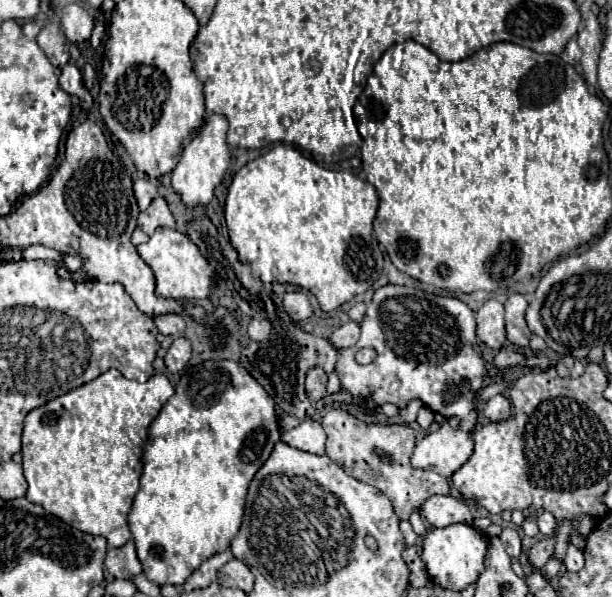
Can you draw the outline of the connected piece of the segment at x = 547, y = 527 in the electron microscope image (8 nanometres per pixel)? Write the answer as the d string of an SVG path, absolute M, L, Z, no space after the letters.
M543 513L543 515L537 517L537 525L539 525L541 533L553 533L553 529L557 525L557 519L551 513Z

